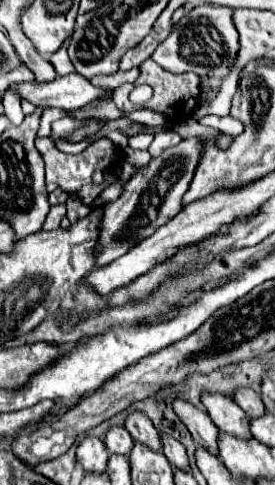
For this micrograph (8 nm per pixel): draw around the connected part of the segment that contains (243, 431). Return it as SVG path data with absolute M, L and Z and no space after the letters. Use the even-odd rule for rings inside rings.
M202 395L202 403L220 431L230 433L232 437L242 437L246 441L252 437L250 419L242 409L238 409L234 399L226 395Z

